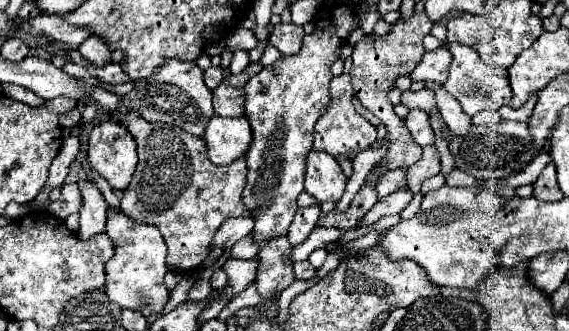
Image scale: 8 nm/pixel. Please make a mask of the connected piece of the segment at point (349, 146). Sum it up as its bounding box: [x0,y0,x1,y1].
[313,74,377,158]

